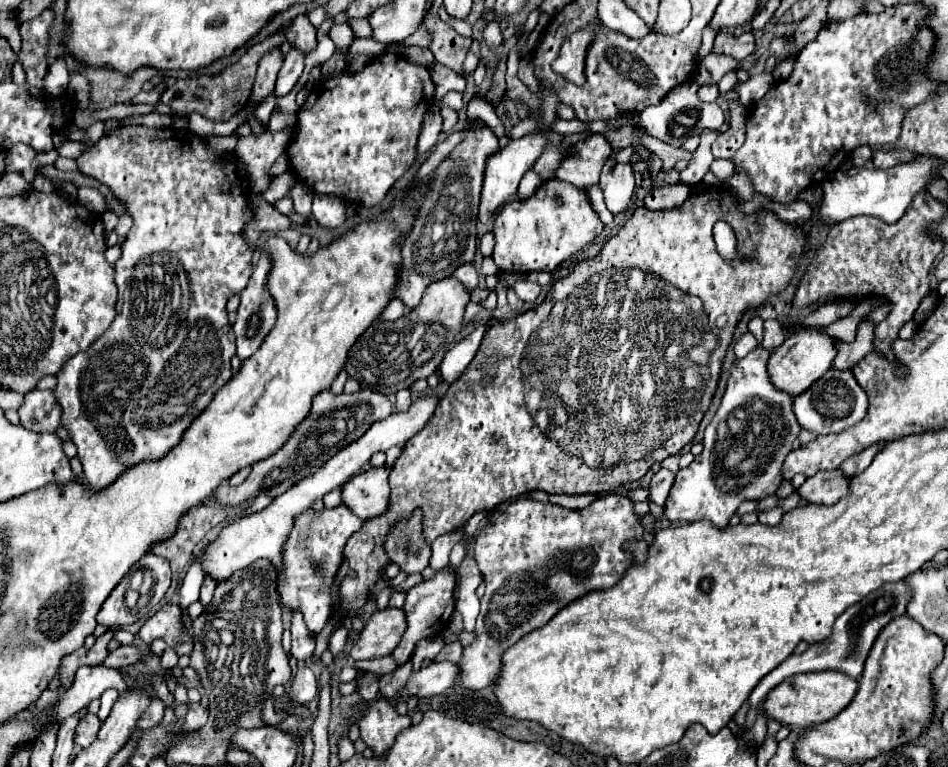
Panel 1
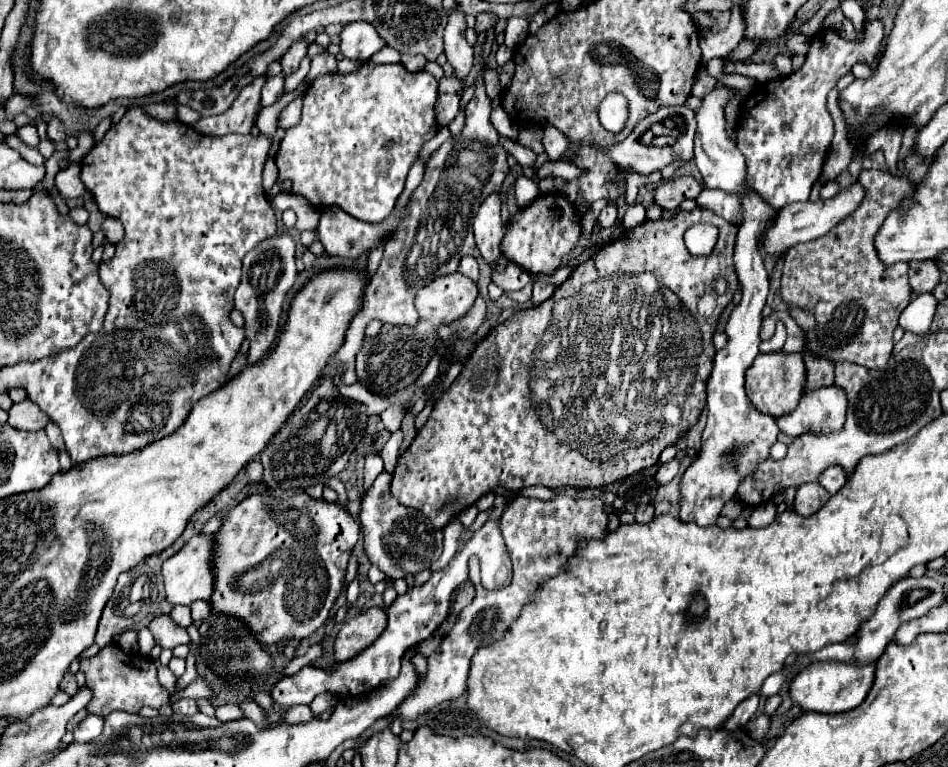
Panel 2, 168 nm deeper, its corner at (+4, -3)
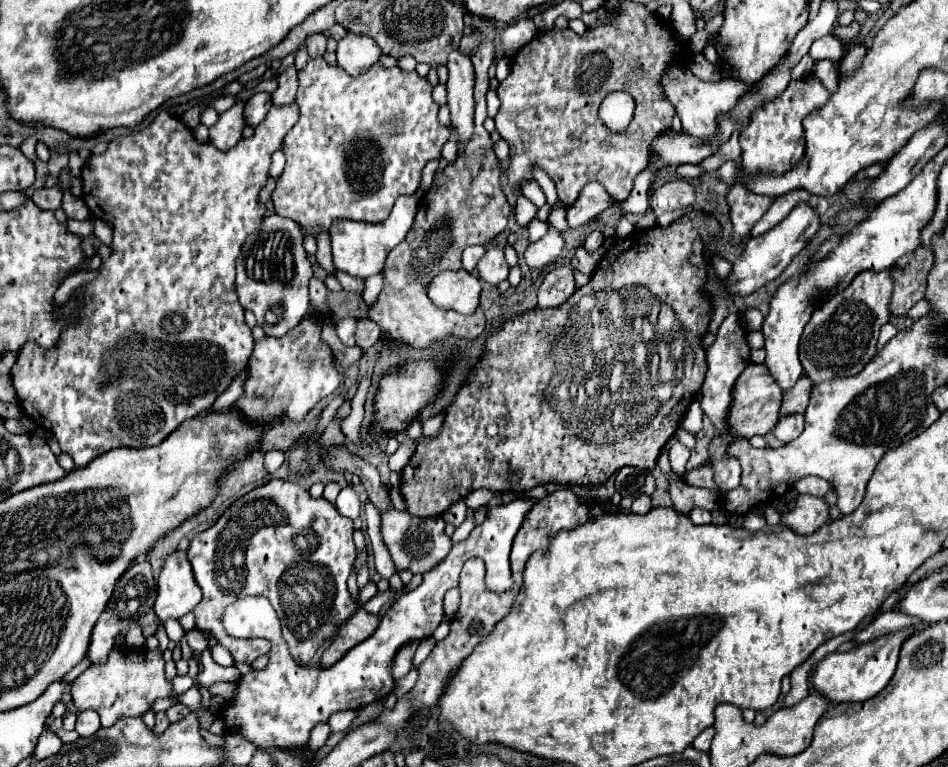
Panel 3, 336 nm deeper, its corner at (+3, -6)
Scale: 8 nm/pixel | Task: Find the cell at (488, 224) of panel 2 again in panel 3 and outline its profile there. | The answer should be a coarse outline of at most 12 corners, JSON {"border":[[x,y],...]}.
{"border":[[490,242],[476,270],[494,286],[508,278],[504,244]]}

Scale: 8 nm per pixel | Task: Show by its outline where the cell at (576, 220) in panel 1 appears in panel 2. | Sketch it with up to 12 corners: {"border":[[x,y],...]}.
{"border":[[561,195],[537,197],[511,219],[501,251],[553,275],[581,225]]}

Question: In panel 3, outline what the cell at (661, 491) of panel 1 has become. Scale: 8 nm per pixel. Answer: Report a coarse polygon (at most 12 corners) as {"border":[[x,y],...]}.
{"border":[[680,442],[670,448],[670,464],[678,476],[686,474],[690,450]]}

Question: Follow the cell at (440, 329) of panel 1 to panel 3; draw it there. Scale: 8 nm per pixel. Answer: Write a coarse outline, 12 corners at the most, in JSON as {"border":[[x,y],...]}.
{"border":[[446,270],[428,284],[438,308],[470,316],[480,304],[480,280]]}

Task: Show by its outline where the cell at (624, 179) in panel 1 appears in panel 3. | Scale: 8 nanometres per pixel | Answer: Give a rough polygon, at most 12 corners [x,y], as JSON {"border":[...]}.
{"border":[[590,232],[584,248],[594,252],[602,246],[604,234]]}

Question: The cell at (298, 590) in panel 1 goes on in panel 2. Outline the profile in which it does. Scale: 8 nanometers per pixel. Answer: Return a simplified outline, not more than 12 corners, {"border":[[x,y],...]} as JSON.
{"border":[[305,491],[231,507],[211,611],[259,643],[329,619],[359,525]]}

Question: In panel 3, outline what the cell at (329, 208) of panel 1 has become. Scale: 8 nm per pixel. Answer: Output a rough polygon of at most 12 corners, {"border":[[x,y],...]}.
{"border":[[422,190],[384,224],[336,220],[336,270],[368,278],[412,228]]}

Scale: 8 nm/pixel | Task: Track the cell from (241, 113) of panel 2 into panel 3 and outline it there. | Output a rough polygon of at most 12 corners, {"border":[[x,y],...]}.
{"border":[[244,102],[220,114],[210,144],[230,150],[242,138]]}

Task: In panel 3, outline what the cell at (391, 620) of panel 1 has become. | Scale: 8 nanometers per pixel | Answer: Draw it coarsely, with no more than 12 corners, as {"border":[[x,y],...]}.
{"border":[[356,610],[324,650],[330,668],[378,628],[380,616]]}

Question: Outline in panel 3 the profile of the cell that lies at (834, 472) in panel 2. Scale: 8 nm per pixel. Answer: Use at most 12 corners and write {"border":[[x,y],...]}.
{"border":[[806,476],[794,484],[800,494],[824,498],[830,484],[816,476]]}

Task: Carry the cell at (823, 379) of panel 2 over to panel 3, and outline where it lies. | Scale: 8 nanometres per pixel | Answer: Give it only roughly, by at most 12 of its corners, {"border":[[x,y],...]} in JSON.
{"border":[[800,376],[784,392],[780,416],[804,414],[810,402],[812,382]]}

